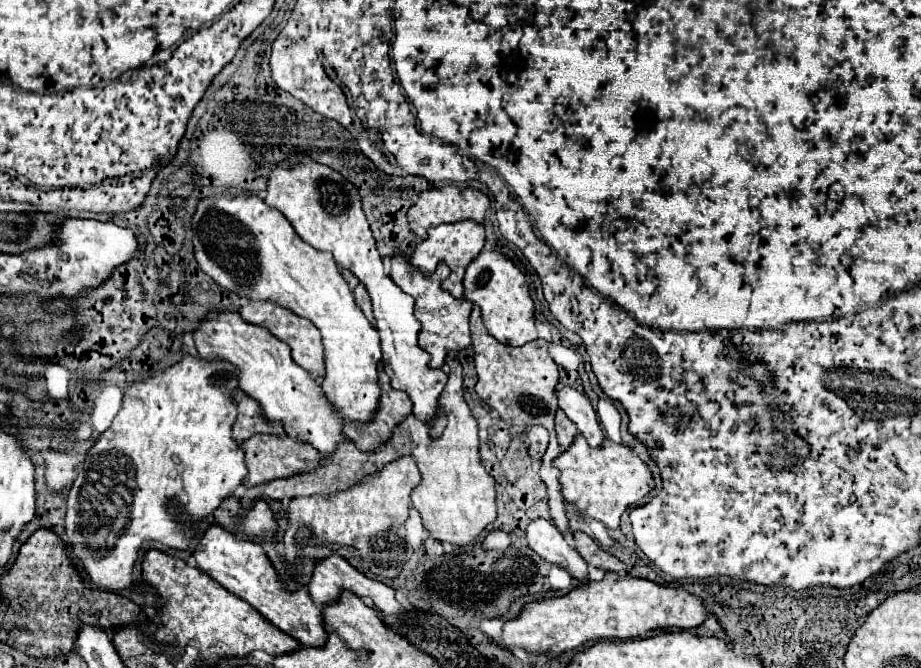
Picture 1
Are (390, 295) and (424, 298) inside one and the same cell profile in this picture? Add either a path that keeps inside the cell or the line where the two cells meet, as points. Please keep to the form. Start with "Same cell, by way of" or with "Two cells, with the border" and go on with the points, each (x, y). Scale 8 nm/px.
Two cells, with the border (391, 277), (391, 280), (405, 294), (409, 294), (409, 296), (414, 298), (414, 315), (422, 324), (418, 335), (418, 343), (425, 352), (429, 353)

